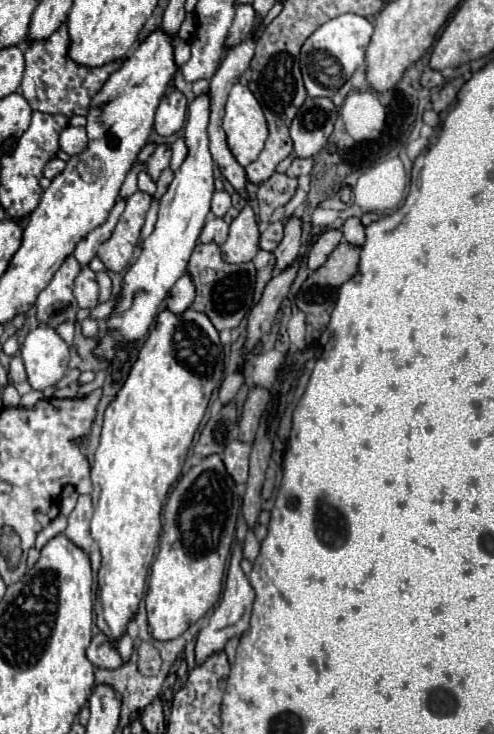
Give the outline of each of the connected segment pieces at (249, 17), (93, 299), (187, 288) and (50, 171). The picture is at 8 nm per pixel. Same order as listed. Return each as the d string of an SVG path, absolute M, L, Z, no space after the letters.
M238 4L236 6L236 16L234 16L234 22L232 22L232 28L230 28L230 34L226 38L226 46L232 48L232 46L240 44L242 40L250 38L254 24L256 24L256 18L254 18L252 6L250 4Z
M82 266L80 274L74 280L74 296L80 308L94 308L98 304L96 274L88 266Z
M184 274L184 276L174 284L174 288L170 290L170 294L168 294L168 298L166 298L166 308L168 308L170 312L174 312L174 314L184 312L186 308L192 306L192 302L194 302L194 292L196 292L196 288L194 288L190 276Z
M54 158L54 160L50 160L50 162L46 164L46 168L44 168L44 176L52 180L52 178L54 178L54 176L58 176L64 168L66 168L66 162L64 162L64 160L60 160L60 158Z

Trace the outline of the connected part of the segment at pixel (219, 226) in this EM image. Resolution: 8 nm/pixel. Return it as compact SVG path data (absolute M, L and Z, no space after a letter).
M210 218L200 234L202 242L216 242L216 244L224 244L228 236L228 224L222 218Z

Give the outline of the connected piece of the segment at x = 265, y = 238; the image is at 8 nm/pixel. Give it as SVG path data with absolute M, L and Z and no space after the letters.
M282 222L268 224L268 228L260 236L260 248L272 252L280 244L280 240L282 240L282 230L284 230L284 224Z

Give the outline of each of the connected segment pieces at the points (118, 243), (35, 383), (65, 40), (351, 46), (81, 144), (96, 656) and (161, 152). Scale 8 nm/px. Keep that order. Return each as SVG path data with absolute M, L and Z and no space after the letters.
M140 190L126 200L126 210L118 220L118 224L112 232L112 238L106 240L98 248L98 254L96 254L106 264L108 270L122 272L128 266L128 262L132 260L150 202L152 202L152 196L146 192L140 192Z
M40 324L26 336L20 354L34 390L56 384L68 370L68 344L48 324Z
M62 24L50 38L38 40L32 46L28 46L24 54L26 70L20 88L22 96L28 100L32 110L46 114L64 114L68 118L76 114L86 114L94 92L98 92L98 88L102 88L102 84L108 80L108 76L120 68L120 62L104 64L102 68L86 68L74 64L74 60L68 58L68 48L70 36L66 32L66 24Z
M342 14L326 24L322 24L316 32L312 32L300 50L300 68L304 78L304 88L310 98L332 98L338 88L360 68L366 60L366 48L370 44L370 36L374 26L368 18L358 14Z
M68 126L60 134L60 148L70 156L78 156L86 148L86 144L88 144L88 136L82 126L78 128Z
M96 634L86 650L86 658L96 666L96 668L106 668L114 670L122 666L122 660L118 656L118 650L110 644L110 640L104 634Z
M158 144L158 146L156 146L154 154L152 154L150 160L148 160L148 174L152 176L152 180L158 180L160 172L162 172L164 168L168 168L170 156L172 156L170 146L166 146L166 144Z

